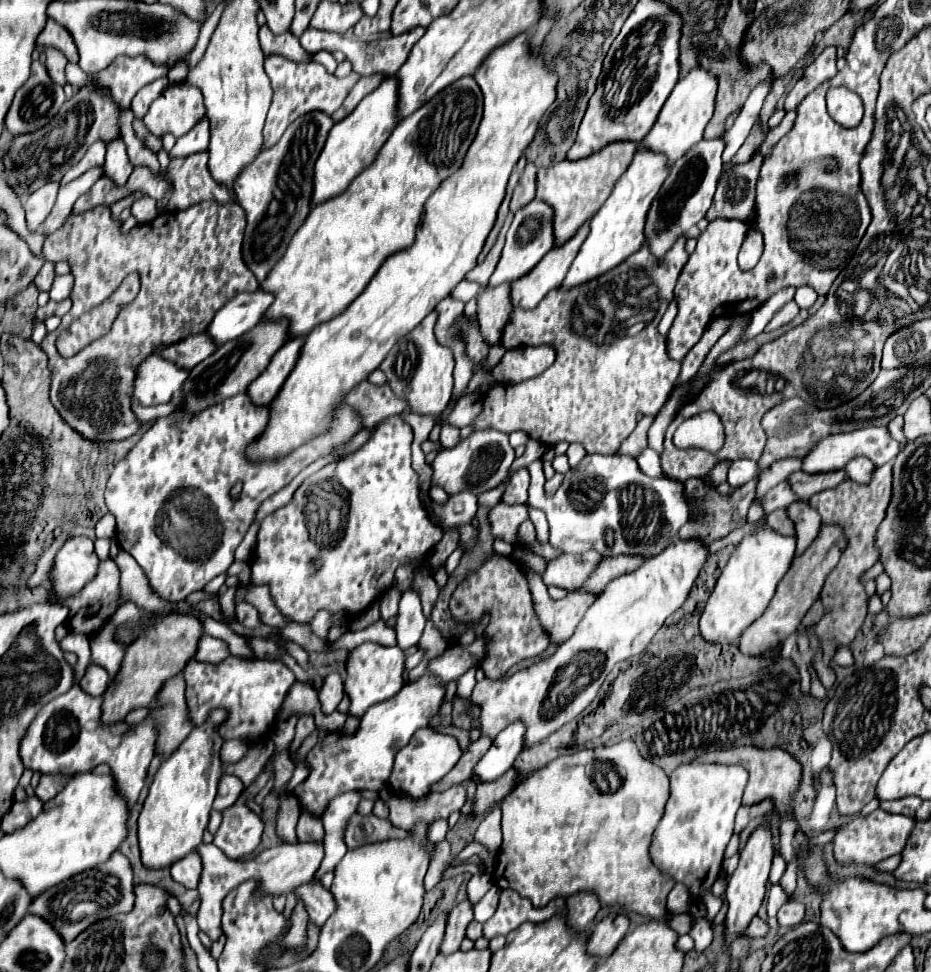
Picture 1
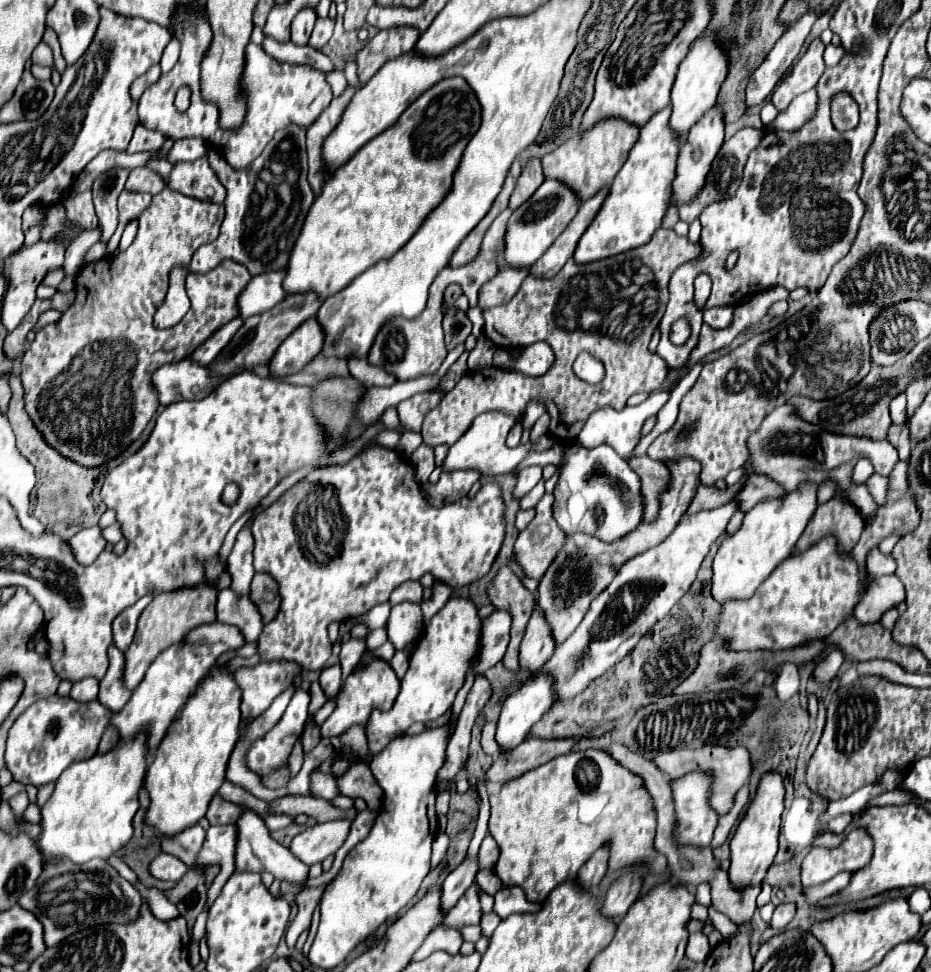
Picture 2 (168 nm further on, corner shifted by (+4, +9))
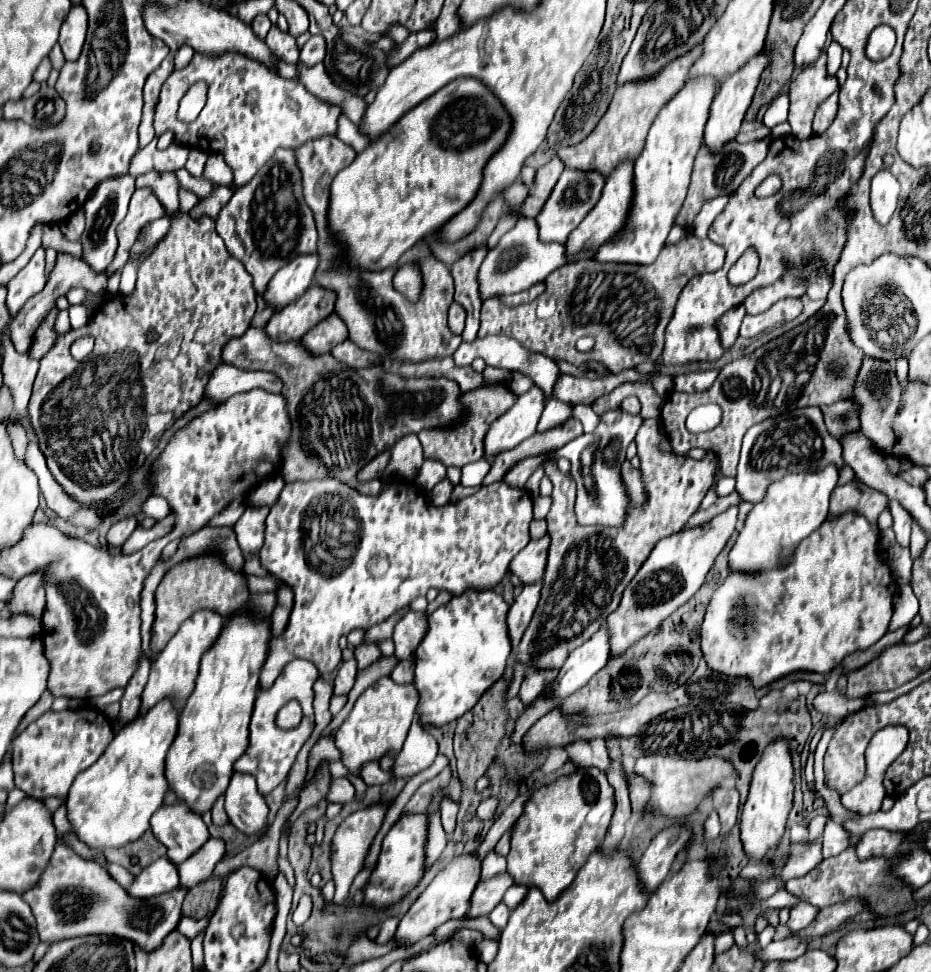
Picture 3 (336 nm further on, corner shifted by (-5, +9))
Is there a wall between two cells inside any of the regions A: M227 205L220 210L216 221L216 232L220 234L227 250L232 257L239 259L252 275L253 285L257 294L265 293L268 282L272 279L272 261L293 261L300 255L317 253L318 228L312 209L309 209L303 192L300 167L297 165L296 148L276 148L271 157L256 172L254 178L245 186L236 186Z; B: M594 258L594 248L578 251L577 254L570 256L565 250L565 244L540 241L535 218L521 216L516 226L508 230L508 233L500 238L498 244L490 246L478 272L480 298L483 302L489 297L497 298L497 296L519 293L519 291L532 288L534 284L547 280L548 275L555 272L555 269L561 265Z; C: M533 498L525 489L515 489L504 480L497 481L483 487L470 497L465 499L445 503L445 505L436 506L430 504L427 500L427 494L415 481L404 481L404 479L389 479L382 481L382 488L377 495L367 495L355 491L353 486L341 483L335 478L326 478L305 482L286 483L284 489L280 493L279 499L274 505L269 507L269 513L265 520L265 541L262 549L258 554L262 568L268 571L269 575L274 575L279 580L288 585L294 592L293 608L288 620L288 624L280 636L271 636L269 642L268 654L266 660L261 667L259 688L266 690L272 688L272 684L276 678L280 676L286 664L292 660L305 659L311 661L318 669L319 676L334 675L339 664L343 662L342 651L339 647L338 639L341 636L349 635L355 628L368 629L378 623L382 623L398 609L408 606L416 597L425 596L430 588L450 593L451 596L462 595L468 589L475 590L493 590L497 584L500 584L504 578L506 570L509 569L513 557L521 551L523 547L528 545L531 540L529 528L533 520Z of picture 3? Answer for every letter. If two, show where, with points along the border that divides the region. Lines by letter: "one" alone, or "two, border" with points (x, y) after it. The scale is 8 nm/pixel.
A: one
B: one
C: one

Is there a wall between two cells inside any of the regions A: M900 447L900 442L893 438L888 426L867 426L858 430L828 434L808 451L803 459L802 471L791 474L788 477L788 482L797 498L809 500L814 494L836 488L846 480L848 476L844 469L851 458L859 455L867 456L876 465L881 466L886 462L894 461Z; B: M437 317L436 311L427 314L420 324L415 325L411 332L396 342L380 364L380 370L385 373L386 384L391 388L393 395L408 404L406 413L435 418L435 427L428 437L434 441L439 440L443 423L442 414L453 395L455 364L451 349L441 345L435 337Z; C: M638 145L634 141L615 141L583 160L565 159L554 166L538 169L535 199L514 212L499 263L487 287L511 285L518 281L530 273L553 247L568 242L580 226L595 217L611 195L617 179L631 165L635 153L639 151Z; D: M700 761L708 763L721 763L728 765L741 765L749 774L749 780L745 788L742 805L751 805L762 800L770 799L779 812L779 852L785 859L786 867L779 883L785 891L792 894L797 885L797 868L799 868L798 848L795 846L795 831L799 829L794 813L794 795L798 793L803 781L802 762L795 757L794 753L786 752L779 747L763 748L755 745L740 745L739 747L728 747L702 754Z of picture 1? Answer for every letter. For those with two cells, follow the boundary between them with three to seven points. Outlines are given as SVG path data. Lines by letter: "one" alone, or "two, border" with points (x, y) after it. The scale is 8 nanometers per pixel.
A: two, border (843, 469), (832, 469), (817, 473), (802, 471)
B: one
C: two, border (535, 199), (544, 201), (552, 210), (554, 246)
D: one

